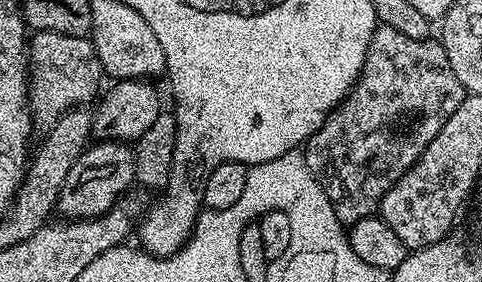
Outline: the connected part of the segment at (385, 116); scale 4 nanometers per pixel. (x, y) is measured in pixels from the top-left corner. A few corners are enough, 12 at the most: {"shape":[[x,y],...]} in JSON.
{"shape":[[380,25],[303,145],[343,225],[459,110],[436,39]]}

